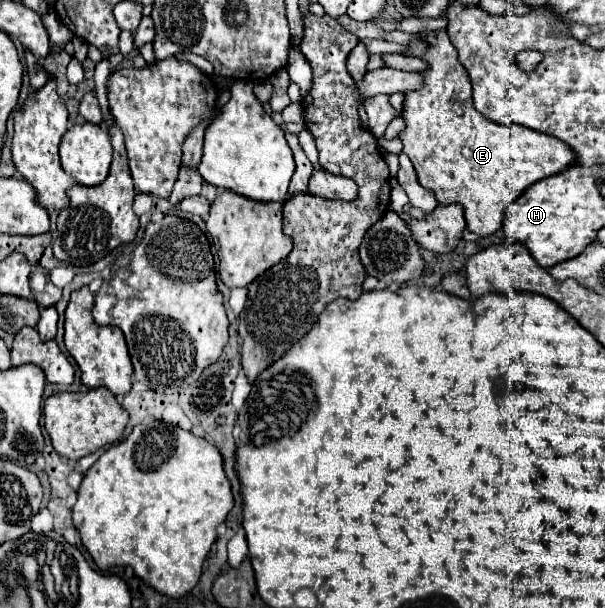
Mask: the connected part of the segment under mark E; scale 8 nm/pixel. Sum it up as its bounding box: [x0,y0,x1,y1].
[400,31,576,237]

